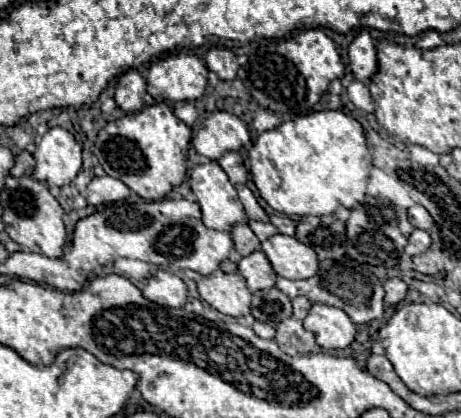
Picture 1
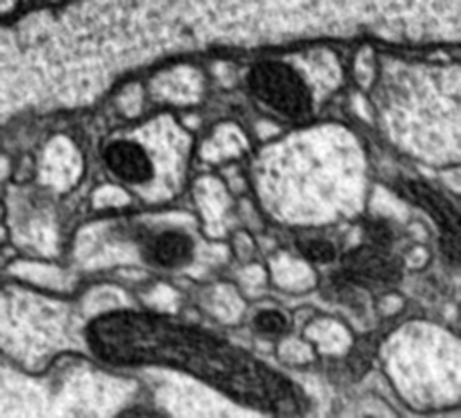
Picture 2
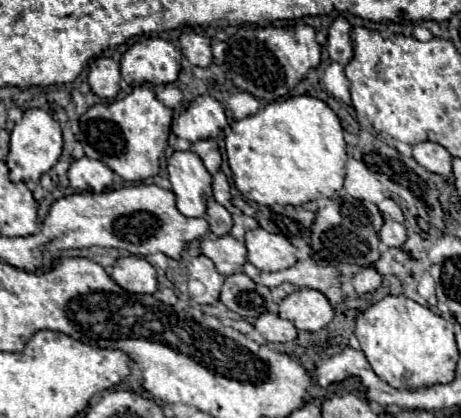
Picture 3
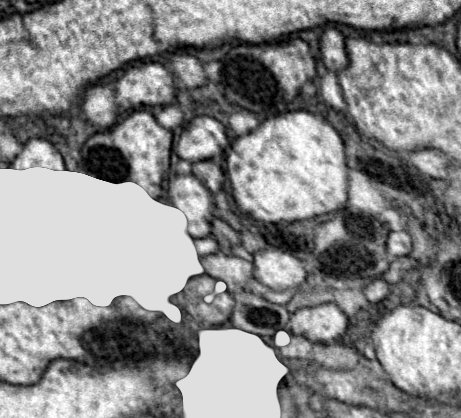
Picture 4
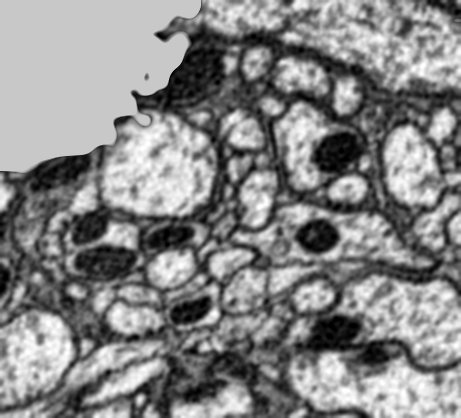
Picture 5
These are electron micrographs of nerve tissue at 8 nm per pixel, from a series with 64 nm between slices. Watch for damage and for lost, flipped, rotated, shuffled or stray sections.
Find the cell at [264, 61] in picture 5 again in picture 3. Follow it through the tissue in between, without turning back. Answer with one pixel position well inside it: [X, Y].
[197, 50]

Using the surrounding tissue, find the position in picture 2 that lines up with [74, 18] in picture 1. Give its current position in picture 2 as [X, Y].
[80, 24]

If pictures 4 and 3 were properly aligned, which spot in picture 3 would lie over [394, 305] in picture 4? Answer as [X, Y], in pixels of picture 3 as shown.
[382, 296]

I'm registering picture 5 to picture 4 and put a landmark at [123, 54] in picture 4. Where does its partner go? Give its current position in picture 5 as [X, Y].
[316, 43]

